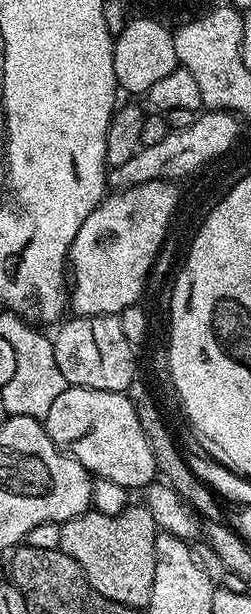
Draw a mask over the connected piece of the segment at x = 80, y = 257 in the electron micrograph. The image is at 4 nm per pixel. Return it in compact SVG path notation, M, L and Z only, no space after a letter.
M148 180L106 195L95 211L87 214L83 226L79 226L79 234L75 234L75 242L69 251L71 291L67 300L76 315L116 316L124 308L134 307L140 301L137 299L145 288L145 279L154 271L155 261L170 235L169 223L172 220L174 223L179 212L177 187L176 183L168 180Z

